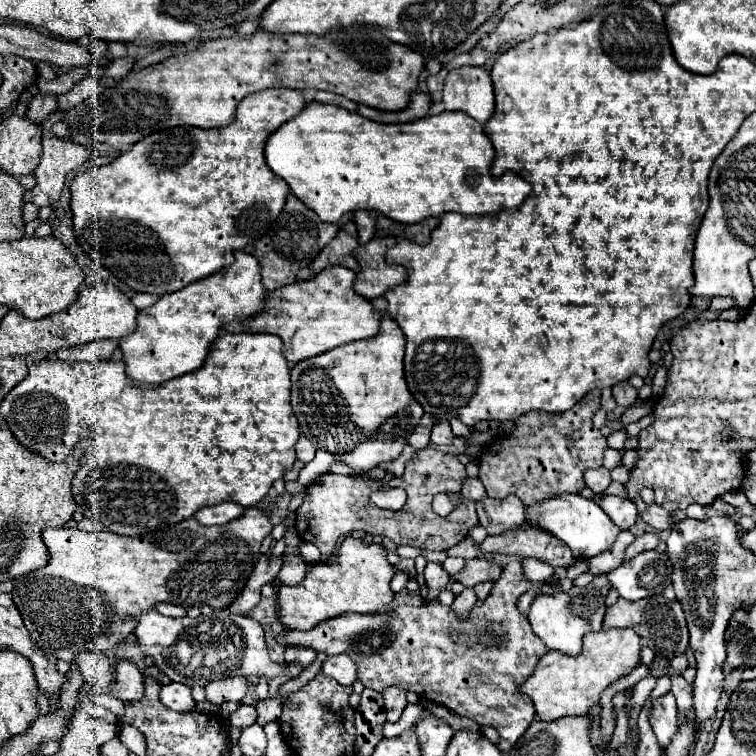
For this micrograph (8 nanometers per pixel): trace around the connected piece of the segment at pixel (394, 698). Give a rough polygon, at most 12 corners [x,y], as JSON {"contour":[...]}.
{"contour":[[387,687],[385,697],[387,719],[391,723],[401,717],[407,705],[405,691]]}

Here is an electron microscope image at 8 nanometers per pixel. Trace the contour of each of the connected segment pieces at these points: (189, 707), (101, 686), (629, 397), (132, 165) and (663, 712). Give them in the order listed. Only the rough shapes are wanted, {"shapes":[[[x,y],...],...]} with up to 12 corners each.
{"shapes":[[[183,683],[163,685],[159,697],[173,711],[193,711],[197,701]],[[101,651],[75,657],[85,683],[105,691],[113,683],[113,667]],[[627,381],[613,387],[617,405],[631,407],[637,401],[637,389]],[[299,89],[155,131],[71,183],[77,243],[143,293],[235,263],[287,201]],[[673,693],[653,701],[651,729],[667,747],[679,729]]]}

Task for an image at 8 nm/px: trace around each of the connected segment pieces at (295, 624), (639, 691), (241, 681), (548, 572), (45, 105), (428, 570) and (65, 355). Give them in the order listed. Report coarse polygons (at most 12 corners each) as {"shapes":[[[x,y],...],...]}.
{"shapes":[[[347,537],[335,563],[279,587],[279,621],[307,631],[393,601],[383,545]],[[647,675],[633,689],[633,709],[629,713],[631,727],[645,699],[651,695],[657,675]],[[223,677],[211,681],[207,699],[241,703],[249,689],[245,677]],[[537,557],[521,559],[527,581],[549,581],[551,565]],[[37,93],[31,99],[27,119],[45,121],[57,111],[53,95]],[[427,563],[423,577],[429,589],[447,589],[449,573],[441,563]],[[93,341],[59,349],[63,361],[101,363],[117,341]]]}

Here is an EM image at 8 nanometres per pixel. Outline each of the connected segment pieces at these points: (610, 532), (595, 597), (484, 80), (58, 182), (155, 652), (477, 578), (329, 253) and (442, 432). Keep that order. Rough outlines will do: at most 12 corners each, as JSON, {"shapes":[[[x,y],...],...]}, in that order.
{"shapes":[[[561,495],[527,507],[579,561],[619,533],[595,499]],[[611,583],[537,595],[529,621],[547,649],[581,653],[599,631]],[[483,67],[449,71],[447,111],[463,111],[485,125],[495,107]],[[51,137],[35,169],[37,185],[25,201],[39,207],[59,201],[67,173],[91,151]],[[147,611],[135,629],[141,651],[165,673],[177,619]],[[469,559],[453,579],[465,587],[497,581],[503,573],[499,561]],[[351,225],[311,263],[319,273],[327,265],[343,265],[357,273],[353,257],[357,247]],[[449,421],[433,425],[431,441],[449,445],[455,439]]]}

